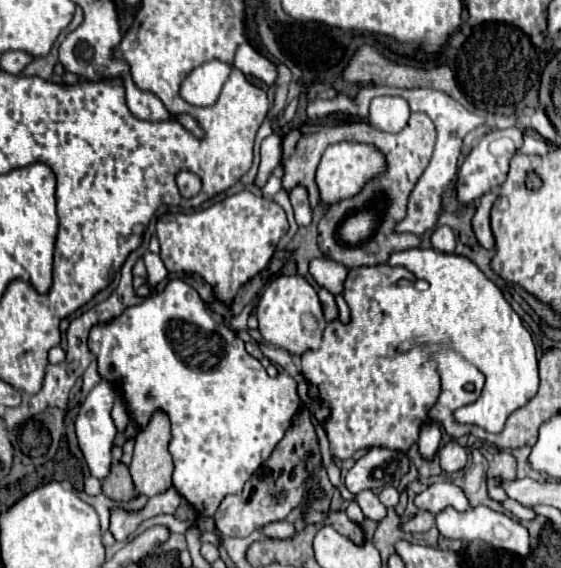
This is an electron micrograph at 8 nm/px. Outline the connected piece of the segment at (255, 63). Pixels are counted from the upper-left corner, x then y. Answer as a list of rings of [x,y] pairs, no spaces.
[[[248,42],[238,46],[234,66],[240,68],[246,76],[254,76],[254,78],[264,80],[268,86],[272,86],[272,82],[276,80],[276,66],[268,58],[264,58],[262,54],[258,54]]]

